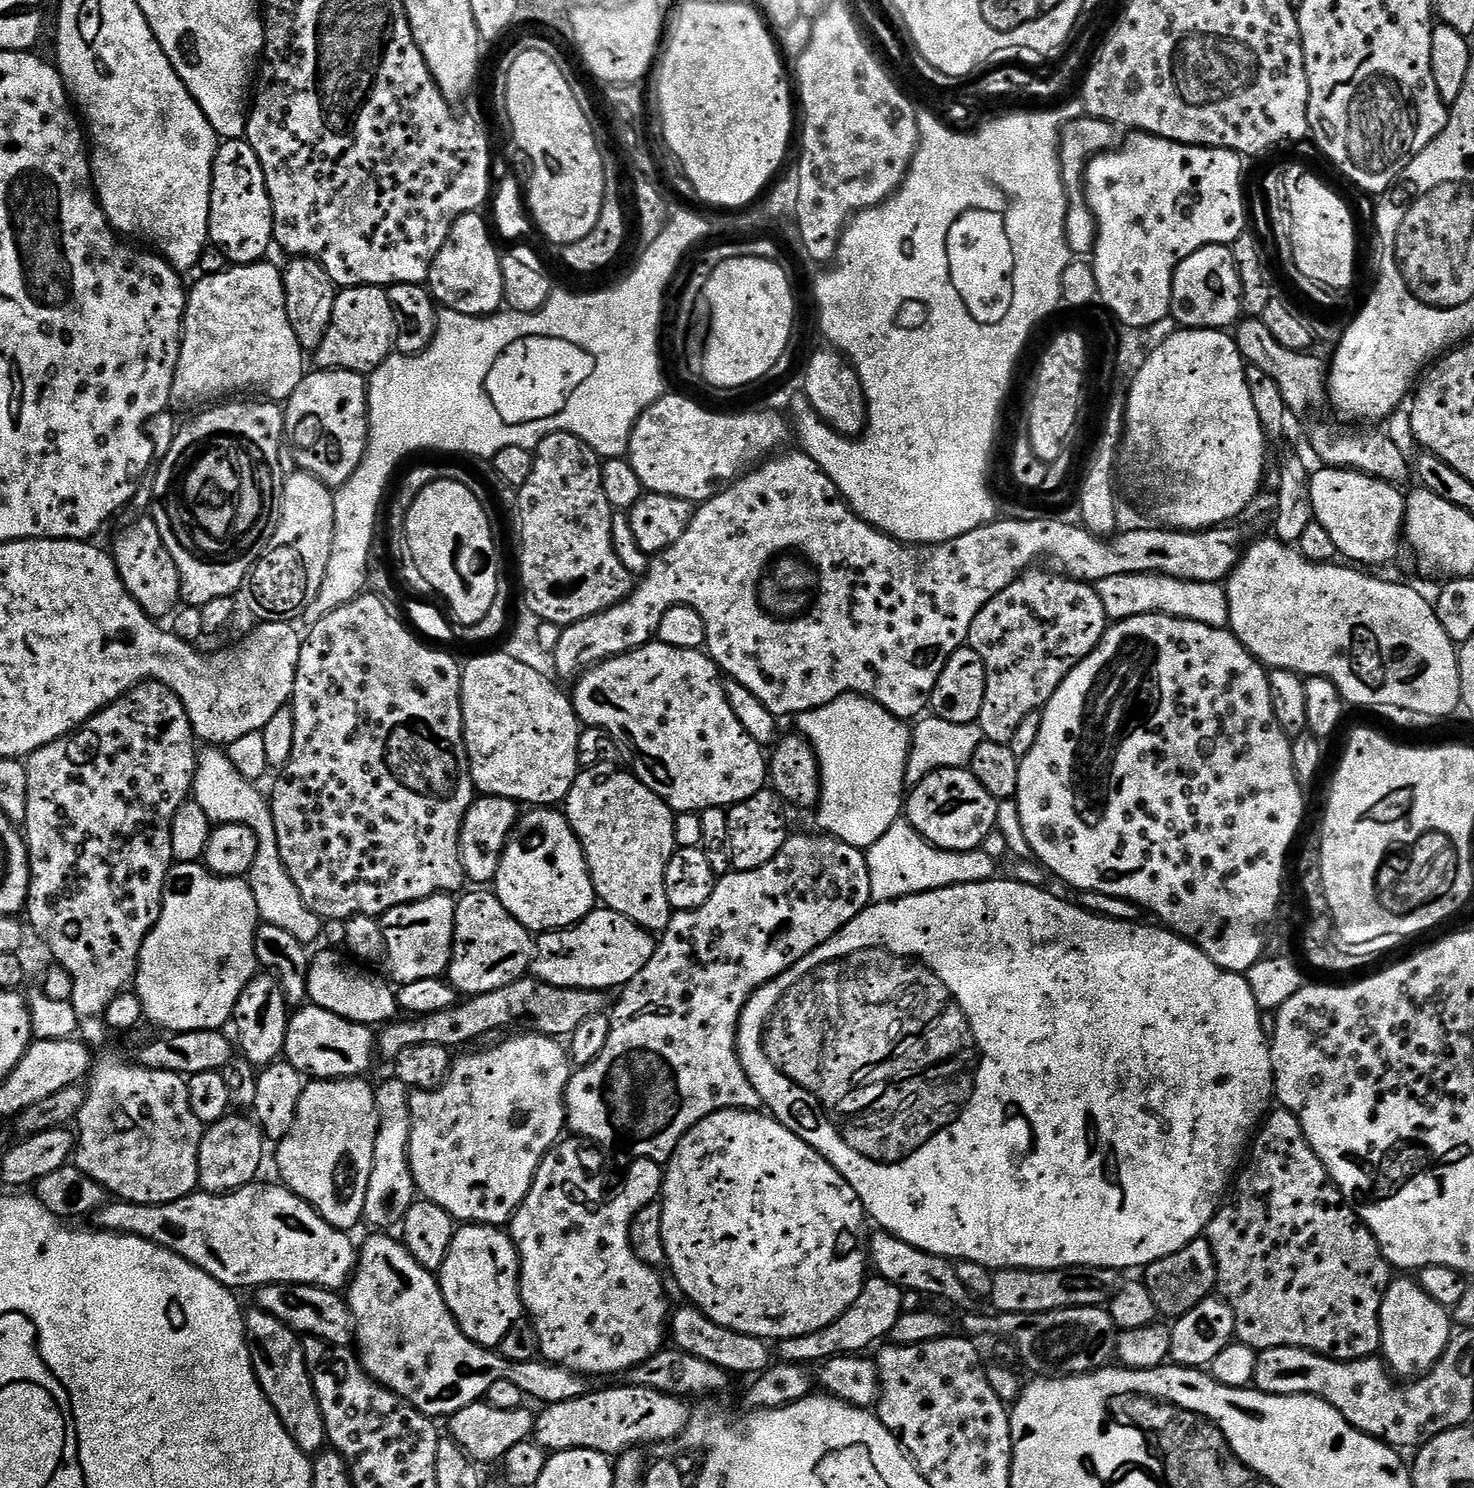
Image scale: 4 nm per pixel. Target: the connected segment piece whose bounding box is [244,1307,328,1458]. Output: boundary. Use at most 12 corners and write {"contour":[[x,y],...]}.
{"contour":[[244,1312],[254,1374],[310,1458],[328,1435],[301,1337]]}

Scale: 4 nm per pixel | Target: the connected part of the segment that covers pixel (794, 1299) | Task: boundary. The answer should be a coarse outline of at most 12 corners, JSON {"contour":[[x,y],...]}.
{"contour":[[760,1110],[664,1168],[687,1303],[769,1342],[866,1279],[864,1204]]}

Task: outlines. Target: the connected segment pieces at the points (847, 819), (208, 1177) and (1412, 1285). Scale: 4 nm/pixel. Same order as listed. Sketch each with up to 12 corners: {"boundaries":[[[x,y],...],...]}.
{"boundaries":[[[855,694],[794,724],[819,831],[867,850],[901,819],[909,725]],[[247,1115],[207,1125],[199,1187],[217,1194],[259,1177],[266,1141]],[[1415,1279],[1382,1298],[1380,1347],[1400,1378],[1425,1376],[1454,1320]]]}

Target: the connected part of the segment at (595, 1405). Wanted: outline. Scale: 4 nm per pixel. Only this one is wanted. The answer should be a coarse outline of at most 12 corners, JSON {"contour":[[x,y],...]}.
{"contour":[[629,1384],[541,1407],[545,1452],[683,1437],[683,1399]]}

